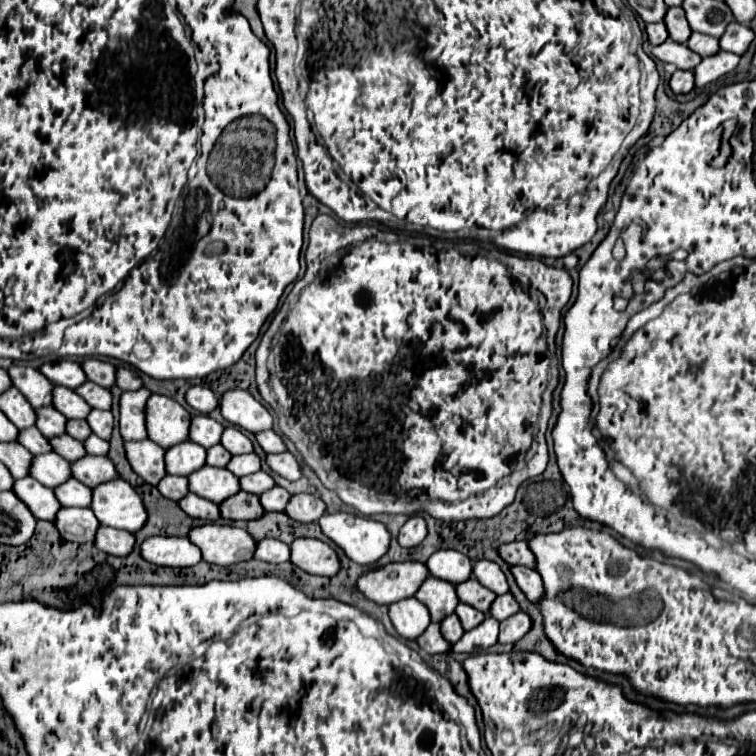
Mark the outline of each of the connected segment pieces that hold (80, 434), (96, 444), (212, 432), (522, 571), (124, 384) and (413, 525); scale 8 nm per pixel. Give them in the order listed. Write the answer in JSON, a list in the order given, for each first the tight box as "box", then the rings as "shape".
[{"box":[65,420,91,442],"shape":[[[67,420],[67,424],[65,424],[65,432],[67,432],[69,436],[73,436],[75,440],[83,442],[83,440],[91,434],[91,428],[89,428],[87,420]]]},{"box":[83,434,109,454],"shape":[[[91,434],[91,436],[83,442],[83,446],[85,446],[87,454],[105,454],[105,452],[109,450],[109,442],[101,440],[101,438],[95,436],[95,434]]]},{"box":[189,416,223,448],"shape":[[[193,416],[191,418],[189,440],[193,440],[195,444],[199,444],[203,448],[217,444],[221,440],[221,432],[223,432],[223,426],[209,416]]]},{"box":[511,566,541,602],"shape":[[[511,566],[511,574],[515,576],[517,586],[523,590],[523,594],[531,600],[537,602],[541,598],[541,578],[537,576],[537,572],[533,568],[527,566]]]},{"box":[115,366,141,390],"shape":[[[119,366],[117,372],[115,372],[115,384],[121,388],[121,390],[135,390],[135,388],[141,388],[141,378],[137,372],[125,368],[125,366]]]},{"box":[397,516,427,548],"shape":[[[411,516],[399,530],[397,542],[403,548],[415,548],[427,536],[427,526],[421,516]]]}]

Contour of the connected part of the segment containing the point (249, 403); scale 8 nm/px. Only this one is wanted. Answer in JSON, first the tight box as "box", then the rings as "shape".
{"box":[219,388,273,432],"shape":[[[235,388],[225,392],[219,400],[219,408],[221,408],[221,416],[227,422],[241,426],[249,432],[269,430],[273,426],[273,416],[269,414],[269,410],[245,390]]]}

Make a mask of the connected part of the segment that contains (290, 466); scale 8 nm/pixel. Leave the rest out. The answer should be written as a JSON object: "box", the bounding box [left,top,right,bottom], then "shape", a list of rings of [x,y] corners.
{"box":[267,452,301,480],"shape":[[[279,452],[279,454],[267,454],[267,464],[269,468],[287,478],[287,480],[299,480],[301,478],[301,468],[291,452]]]}

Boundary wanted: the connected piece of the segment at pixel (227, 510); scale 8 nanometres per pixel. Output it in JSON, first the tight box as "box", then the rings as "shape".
{"box":[219,492,263,520],"shape":[[[237,492],[219,504],[221,518],[225,520],[255,520],[263,516],[263,508],[259,504],[259,496],[249,492]]]}

